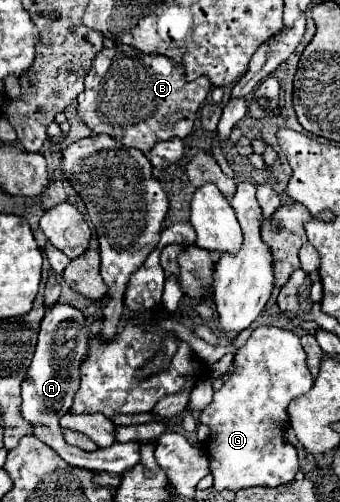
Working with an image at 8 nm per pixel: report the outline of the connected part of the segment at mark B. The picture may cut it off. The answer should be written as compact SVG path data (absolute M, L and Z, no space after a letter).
M114 45L110 49L102 49L94 63L90 73L86 75L86 89L78 95L78 117L84 121L94 133L104 133L126 147L136 147L144 153L148 153L158 141L168 141L172 137L184 139L194 125L196 111L204 103L212 89L212 83L208 77L198 77L196 81L186 81L184 67L180 63L164 57L164 55L144 55L142 51L136 51L134 47Z

